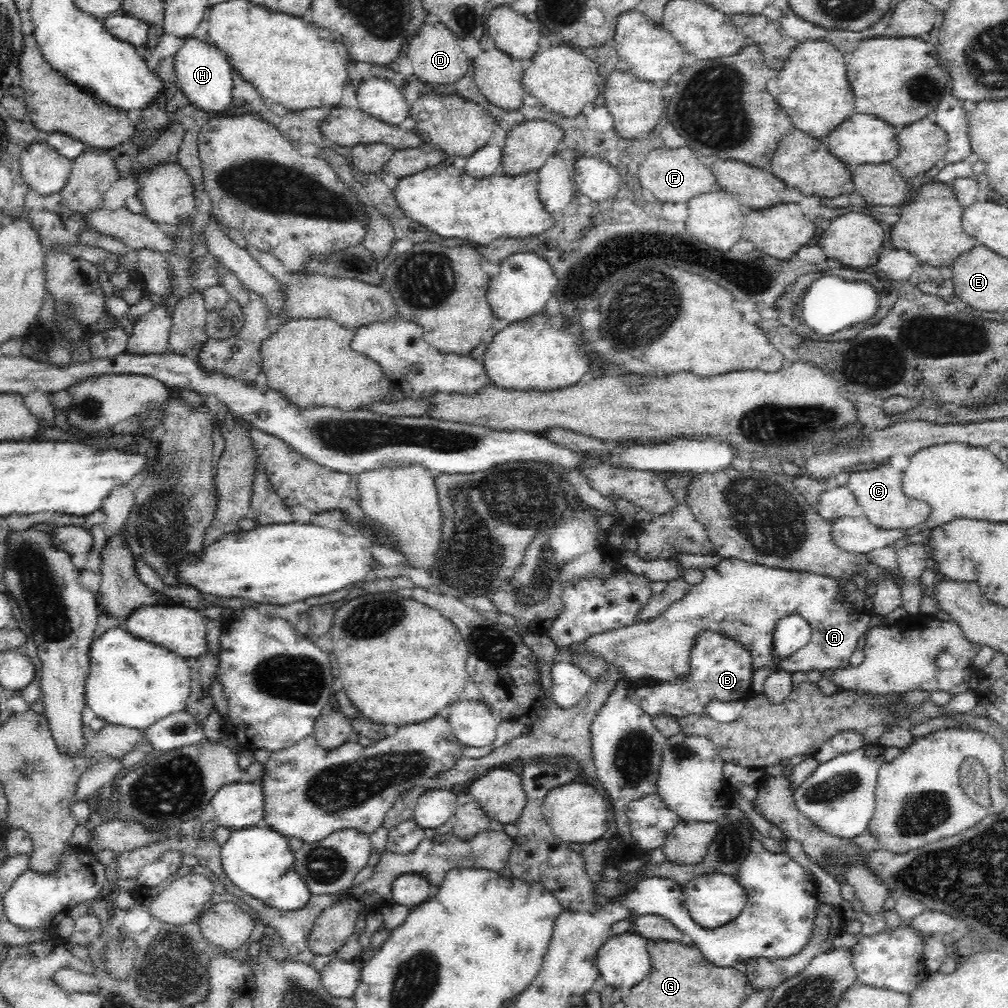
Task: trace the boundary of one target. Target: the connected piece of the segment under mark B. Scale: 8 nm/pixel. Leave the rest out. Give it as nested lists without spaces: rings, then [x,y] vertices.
[[[703,631],[690,648],[688,676],[668,683],[641,678],[631,682],[628,697],[652,718],[665,714],[678,720],[689,714],[702,715],[709,702],[734,702],[752,695],[753,670],[751,654],[739,642],[718,632]]]

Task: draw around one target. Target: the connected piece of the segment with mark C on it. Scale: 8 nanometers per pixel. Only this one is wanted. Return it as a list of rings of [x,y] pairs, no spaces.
[[[885,464],[877,469],[849,473],[846,486],[857,501],[858,512],[866,515],[866,519],[878,528],[905,531],[907,528],[927,524],[930,505],[905,496],[902,484],[902,470]]]

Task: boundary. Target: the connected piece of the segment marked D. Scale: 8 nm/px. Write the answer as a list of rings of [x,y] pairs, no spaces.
[[[437,23],[435,26],[422,25],[417,33],[409,40],[407,57],[410,58],[414,68],[414,75],[422,84],[439,84],[446,86],[458,82],[470,68],[471,60],[459,47],[457,37],[445,24]]]

